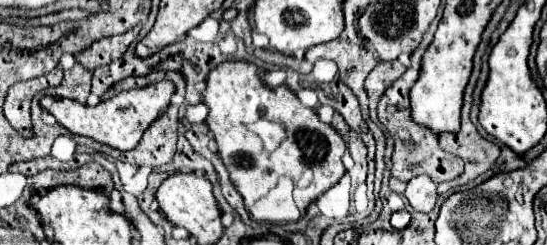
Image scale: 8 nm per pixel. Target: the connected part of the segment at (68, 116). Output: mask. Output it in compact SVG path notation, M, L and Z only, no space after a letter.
M158 81L154 85L142 87L142 89L130 89L122 91L106 101L100 101L96 107L76 103L72 99L60 99L60 97L42 97L40 107L46 109L50 115L56 117L60 125L64 125L72 135L82 135L90 137L98 143L104 143L108 147L114 147L118 151L128 151L138 145L142 133L150 127L154 119L164 115L164 111L170 105L170 97L174 93L174 83L172 81Z

